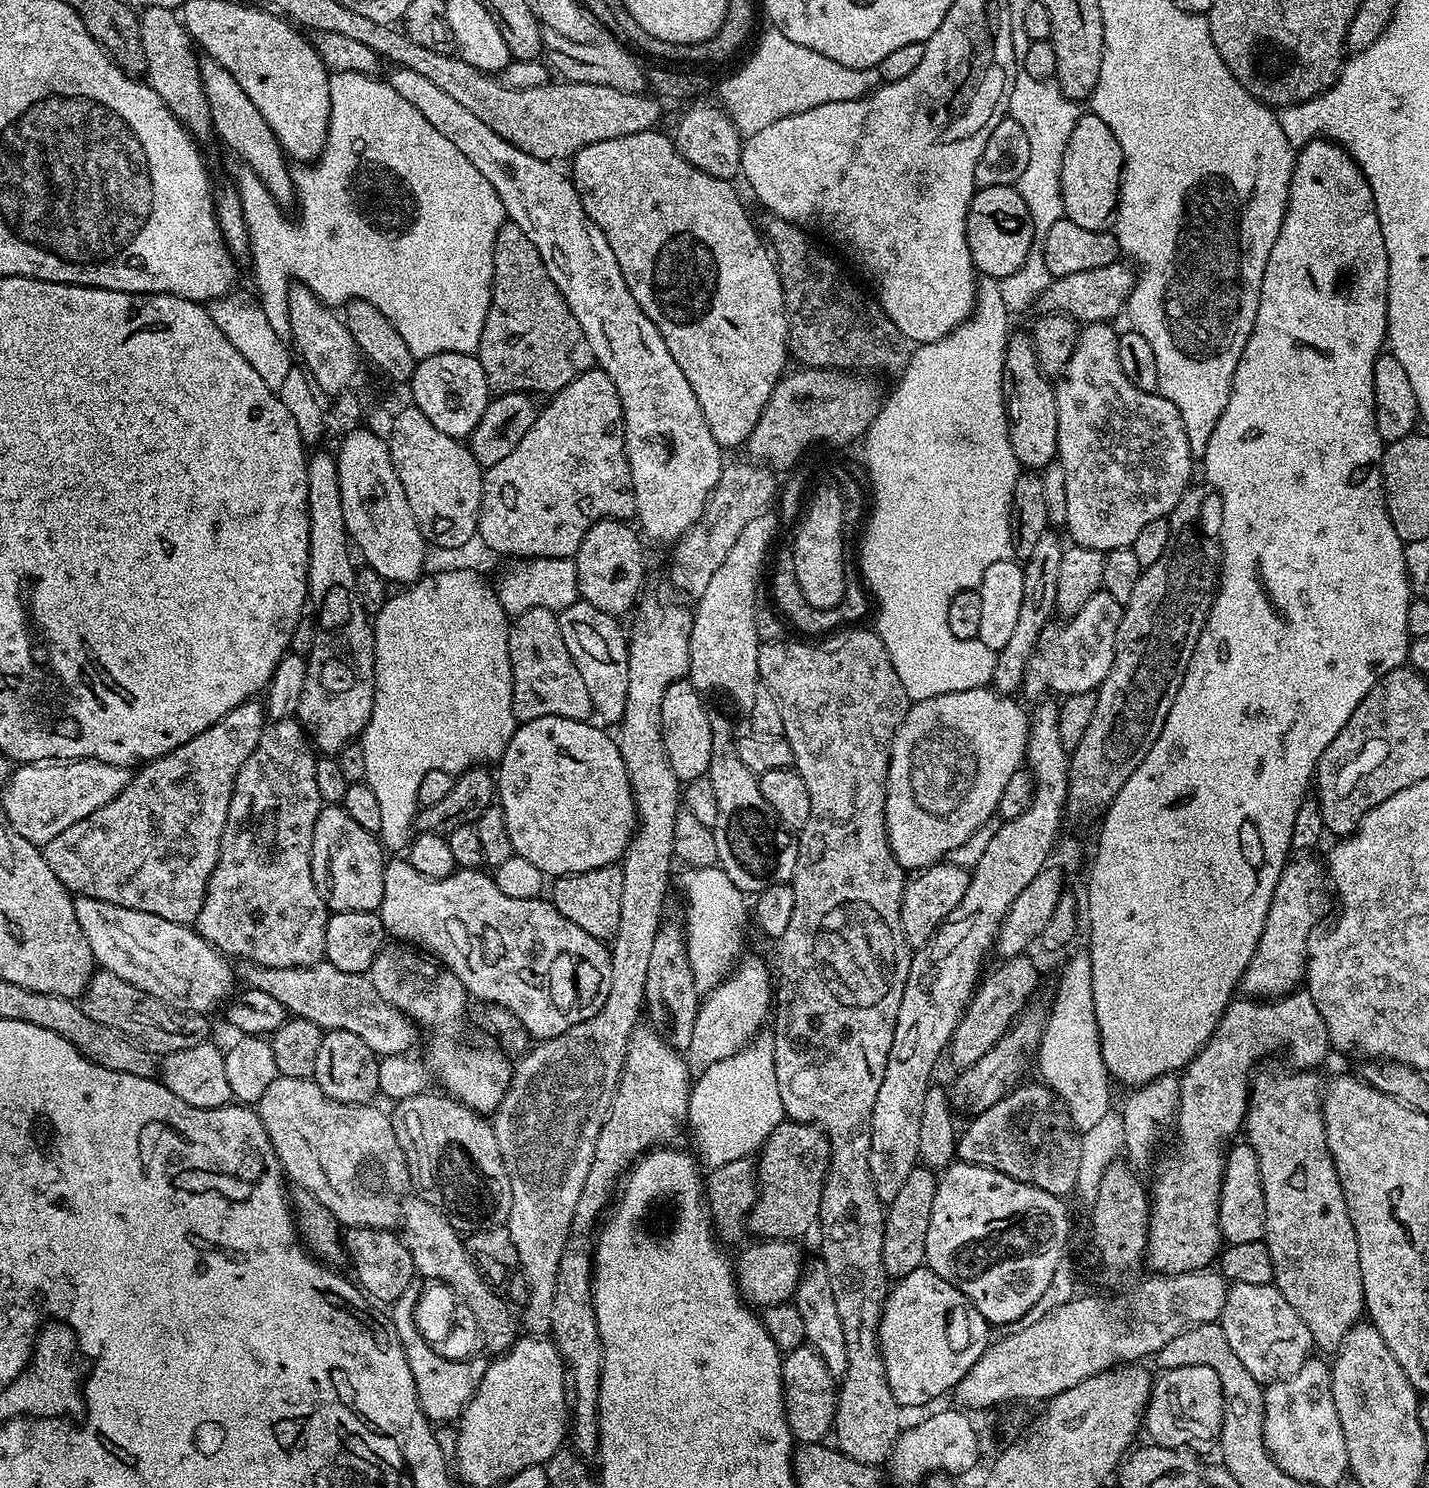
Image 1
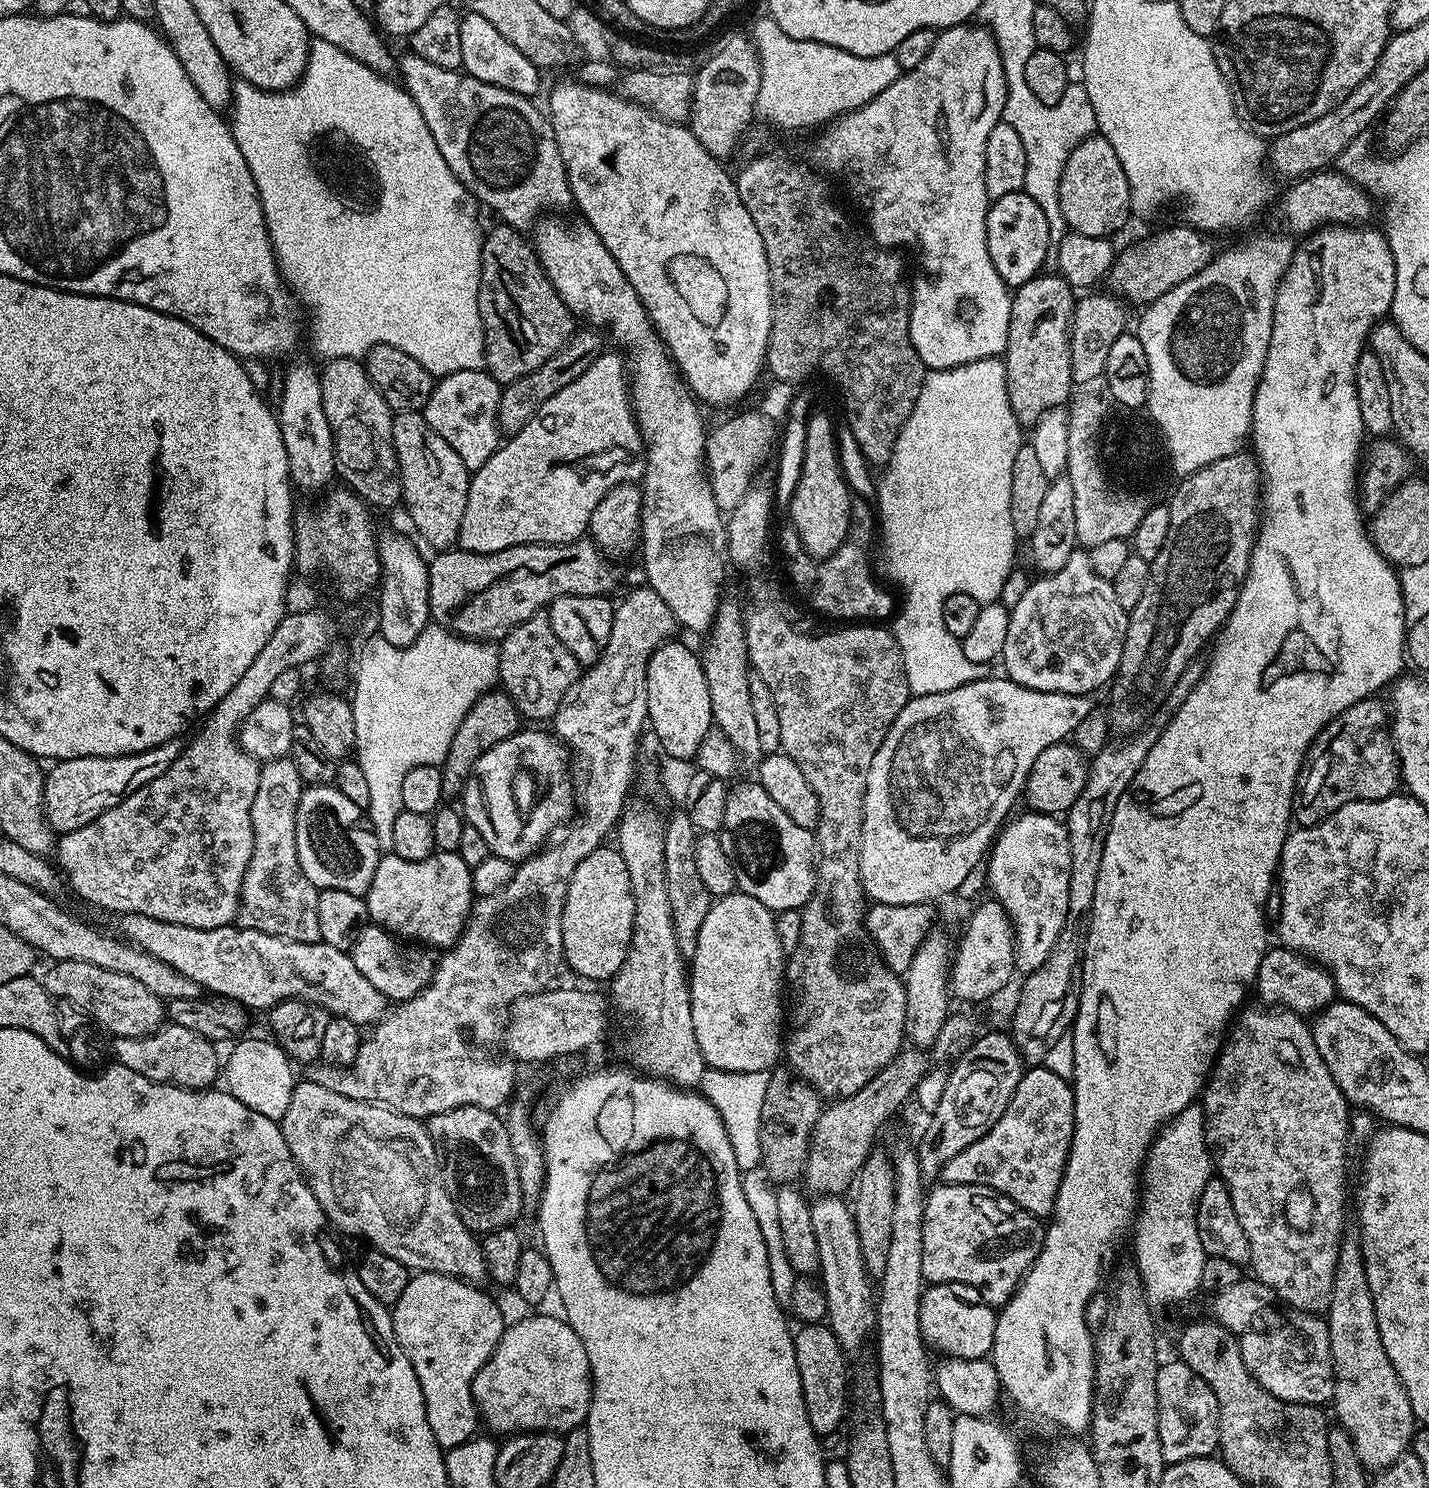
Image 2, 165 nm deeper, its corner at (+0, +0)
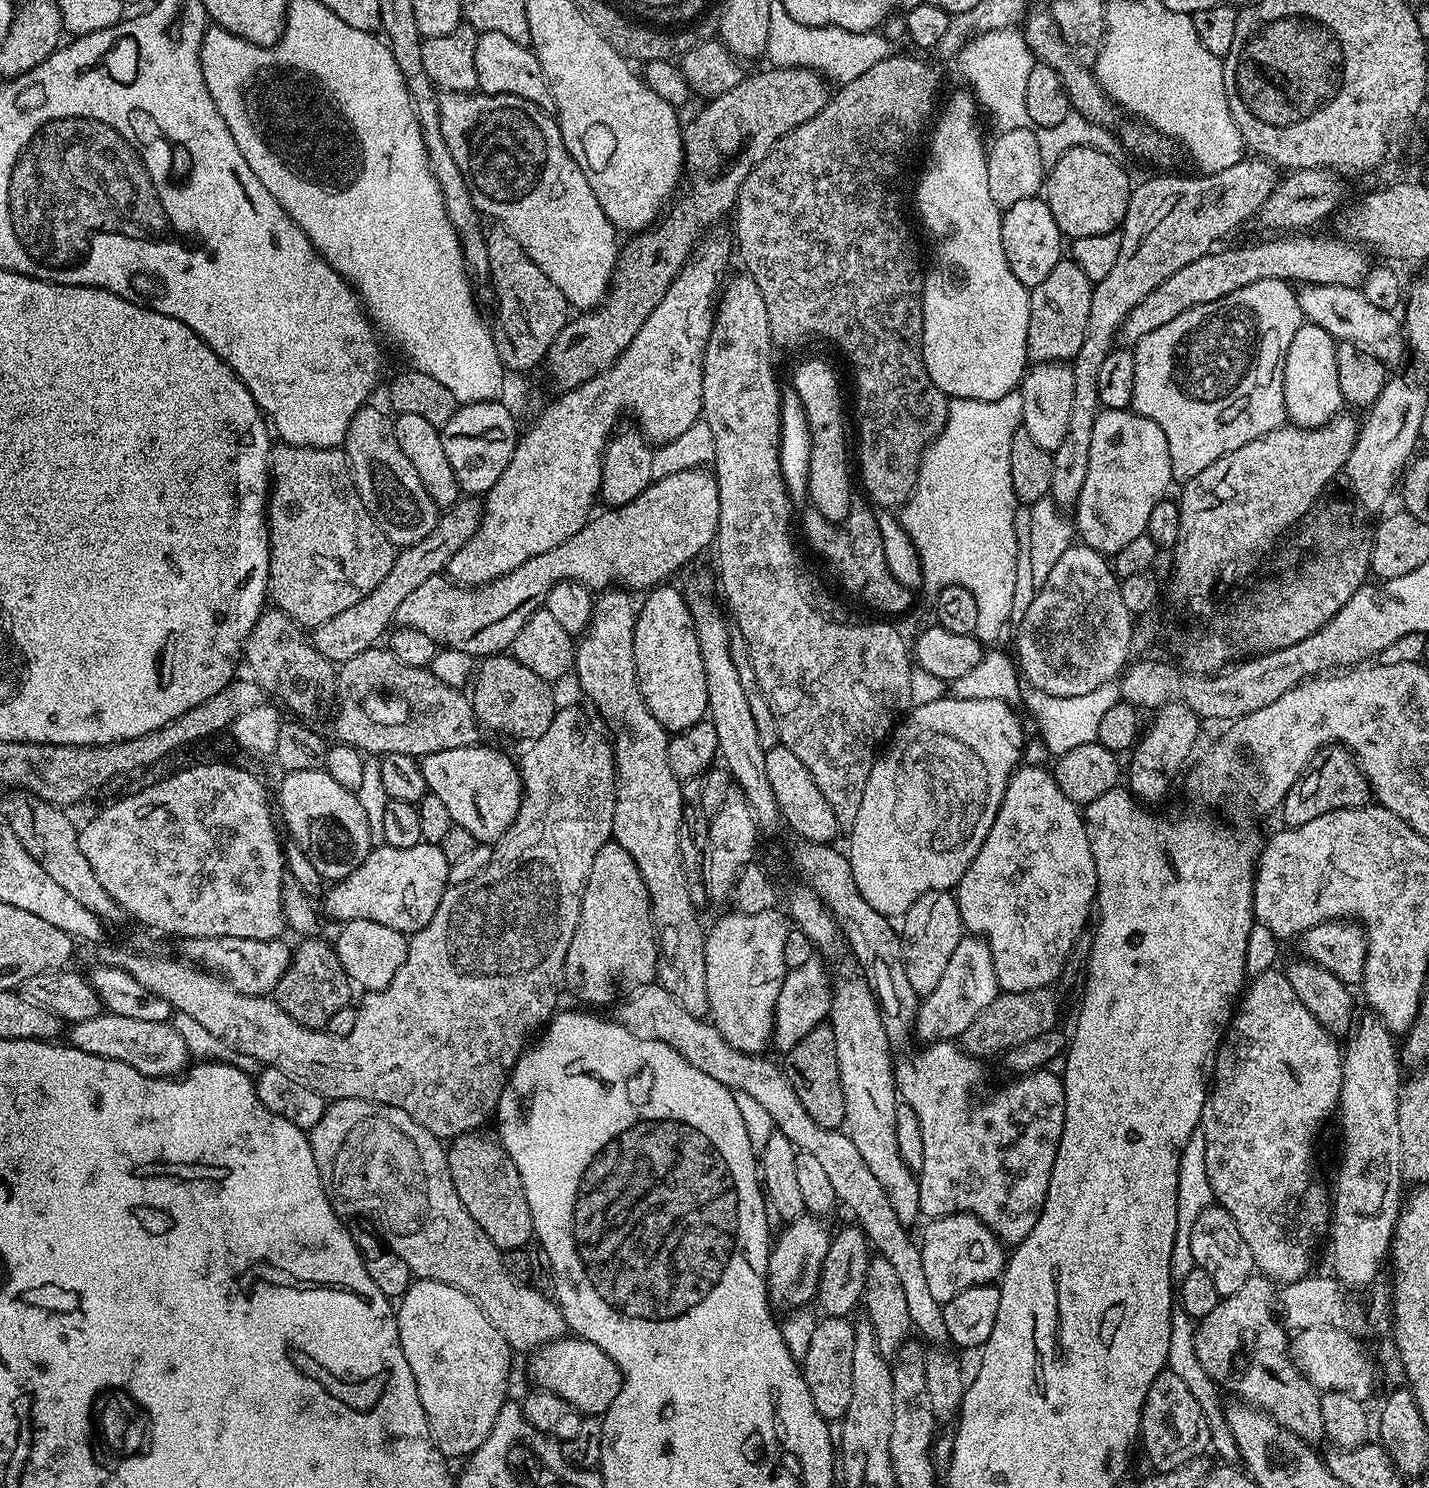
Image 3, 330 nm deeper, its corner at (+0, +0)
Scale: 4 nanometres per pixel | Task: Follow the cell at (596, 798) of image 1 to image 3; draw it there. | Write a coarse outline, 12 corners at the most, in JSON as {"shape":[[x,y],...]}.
{"shape":[[480,747],[420,760],[428,791],[481,844],[516,820],[515,759]]}

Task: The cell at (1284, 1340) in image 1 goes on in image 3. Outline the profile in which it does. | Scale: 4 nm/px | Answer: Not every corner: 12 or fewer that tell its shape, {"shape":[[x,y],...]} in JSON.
{"shape":[[1343,1328],[1291,1337],[1296,1369],[1321,1393],[1367,1401],[1371,1362]]}

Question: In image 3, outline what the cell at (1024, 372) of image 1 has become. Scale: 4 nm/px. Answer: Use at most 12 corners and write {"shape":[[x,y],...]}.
{"shape":[[1070,258],[1028,294],[1032,362],[1075,360],[1094,282]]}

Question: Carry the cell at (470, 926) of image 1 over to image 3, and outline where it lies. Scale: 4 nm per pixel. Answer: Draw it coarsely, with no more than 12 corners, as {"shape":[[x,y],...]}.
{"shape":[[373,847],[322,897],[323,915],[405,934],[450,887],[446,854]]}

